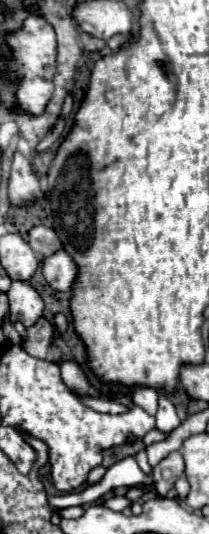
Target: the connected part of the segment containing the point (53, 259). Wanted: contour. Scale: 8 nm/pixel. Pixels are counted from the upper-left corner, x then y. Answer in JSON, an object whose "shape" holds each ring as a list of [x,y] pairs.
{"shape":[[[58,250],[52,256],[42,258],[42,274],[48,286],[66,292],[76,280],[76,262],[72,262],[72,258],[64,250]]]}

